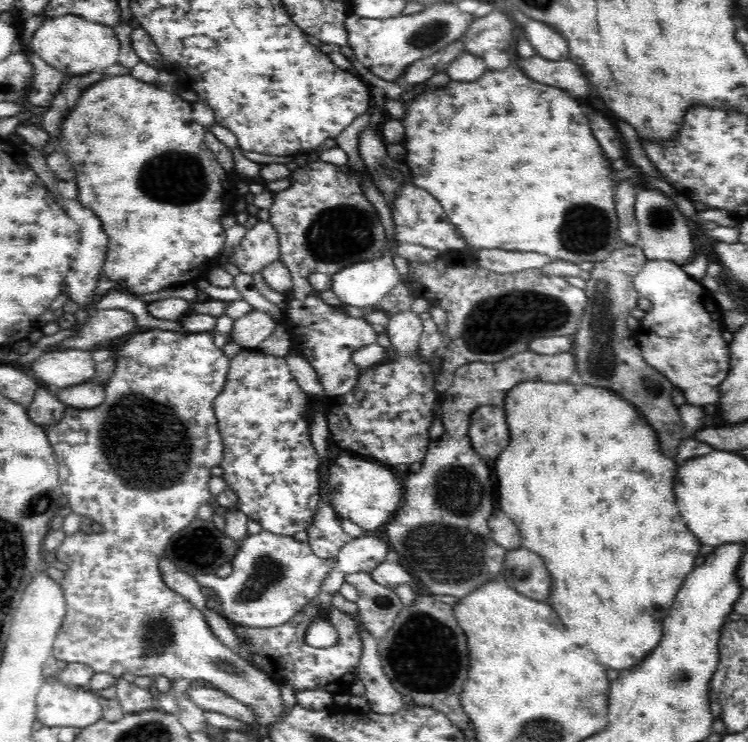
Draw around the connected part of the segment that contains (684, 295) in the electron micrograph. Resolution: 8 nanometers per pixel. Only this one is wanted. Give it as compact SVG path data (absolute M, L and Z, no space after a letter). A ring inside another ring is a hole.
M648 260L642 270L633 278L634 289L640 297L648 299L652 307L646 311L640 324L632 330L632 339L640 347L640 357L655 370L661 372L672 384L680 388L688 404L703 407L719 402L719 386L728 376L731 364L728 342L722 337L725 324L723 310L718 306L712 292L700 281L692 279L682 267L666 260Z

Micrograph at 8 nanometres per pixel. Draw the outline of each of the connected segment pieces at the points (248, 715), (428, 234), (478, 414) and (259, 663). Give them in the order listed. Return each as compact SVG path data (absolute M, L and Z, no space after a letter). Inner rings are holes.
M190 686L186 690L188 699L206 711L221 713L242 723L250 724L257 722L257 713L252 707L244 705L238 699L228 696L222 689L206 686Z
M414 183L402 184L398 196L390 204L392 218L395 223L396 245L418 244L427 248L434 248L441 253L463 252L466 250L466 241L458 228L444 216L440 202L428 194L427 190L418 188Z
M478 406L470 418L470 428L468 430L468 442L472 443L472 448L480 457L488 461L490 458L496 458L510 440L509 426L506 424L506 414L500 406Z
M312 601L308 603L302 610L299 610L288 622L281 624L280 626L268 627L265 629L250 627L246 625L234 624L233 629L241 640L241 644L247 648L249 656L253 658L251 662L260 672L266 674L268 678L271 678L274 682L278 682L282 685L282 682L289 682L290 686L293 686L295 692L300 690L322 690L329 692L331 695L346 694L350 690L350 686L354 682L358 682L358 664L360 664L360 656L362 656L362 638L360 637L360 622L361 619L339 610L336 607L330 607L327 612L328 622L336 629L338 633L338 640L334 643L334 646L326 648L316 648L310 646L304 641L304 636L308 632L308 626L312 624L314 618L318 618L318 612L320 612L320 601Z

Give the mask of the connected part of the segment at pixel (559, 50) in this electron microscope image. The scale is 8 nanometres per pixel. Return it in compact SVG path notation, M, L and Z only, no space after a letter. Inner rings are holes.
M528 19L524 24L526 39L534 47L536 54L546 60L568 60L568 42L550 26L538 22L538 20Z

